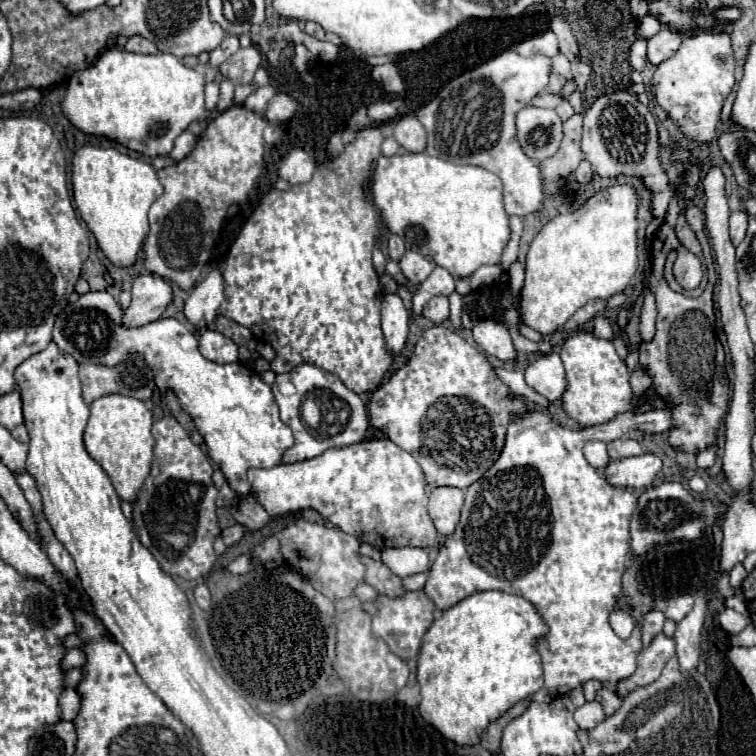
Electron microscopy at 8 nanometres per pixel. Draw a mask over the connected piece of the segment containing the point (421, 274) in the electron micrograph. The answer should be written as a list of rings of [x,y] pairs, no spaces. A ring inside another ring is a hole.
[[[406,251],[402,255],[402,259],[398,261],[398,265],[400,265],[404,277],[412,283],[424,281],[428,277],[428,273],[432,273],[432,269],[436,267],[428,259],[424,259],[424,257],[420,257],[418,253],[412,253],[412,251]]]

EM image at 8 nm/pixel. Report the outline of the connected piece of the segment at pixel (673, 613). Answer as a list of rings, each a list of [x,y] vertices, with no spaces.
[[[678,595],[678,597],[668,597],[668,599],[660,599],[654,603],[652,609],[662,611],[666,619],[672,619],[674,623],[682,621],[688,611],[694,607],[694,599],[692,595]]]

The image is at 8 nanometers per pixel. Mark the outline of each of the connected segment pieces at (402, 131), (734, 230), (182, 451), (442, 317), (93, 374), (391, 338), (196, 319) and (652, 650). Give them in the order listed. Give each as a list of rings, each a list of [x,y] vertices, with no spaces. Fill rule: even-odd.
[[[404,117],[400,125],[394,125],[394,139],[408,153],[422,153],[426,149],[426,133],[416,117]]]
[[[734,211],[730,213],[730,239],[734,245],[738,245],[748,229],[748,213],[746,211]]]
[[[166,415],[152,425],[152,437],[154,459],[150,475],[134,503],[134,531],[166,573],[182,579],[204,577],[216,561],[212,543],[214,537],[220,535],[216,521],[218,489],[212,483],[212,465],[172,415]]]
[[[434,297],[432,301],[428,301],[422,315],[424,315],[426,319],[430,319],[432,323],[436,323],[436,325],[446,323],[448,317],[450,317],[450,303],[448,303],[448,297]]]
[[[132,357],[116,367],[80,365],[80,383],[86,405],[110,393],[146,401],[154,391],[152,369],[148,369],[148,365],[144,365],[140,357]]]
[[[386,293],[382,299],[382,331],[392,353],[400,353],[408,337],[410,315],[396,293]]]
[[[212,267],[206,279],[200,281],[190,293],[184,305],[184,315],[196,329],[206,327],[216,319],[222,299],[224,299],[222,271],[218,267]]]
[[[660,633],[650,643],[650,647],[642,649],[638,653],[636,673],[630,679],[620,681],[620,685],[616,687],[616,693],[624,697],[624,693],[628,693],[628,689],[650,685],[652,681],[656,681],[656,677],[660,677],[660,673],[662,673],[662,669],[664,669],[664,665],[668,663],[670,657],[674,657],[674,639]]]

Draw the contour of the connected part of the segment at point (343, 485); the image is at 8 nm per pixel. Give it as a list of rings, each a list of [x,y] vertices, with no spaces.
[[[390,439],[360,441],[344,449],[328,449],[326,453],[292,463],[276,465],[272,469],[248,469],[248,481],[252,487],[252,497],[268,511],[270,517],[292,513],[298,509],[316,509],[324,519],[332,521],[342,531],[354,535],[358,541],[372,543],[378,549],[384,547],[430,547],[436,543],[436,527],[428,517],[426,505],[426,481],[418,461]]]

